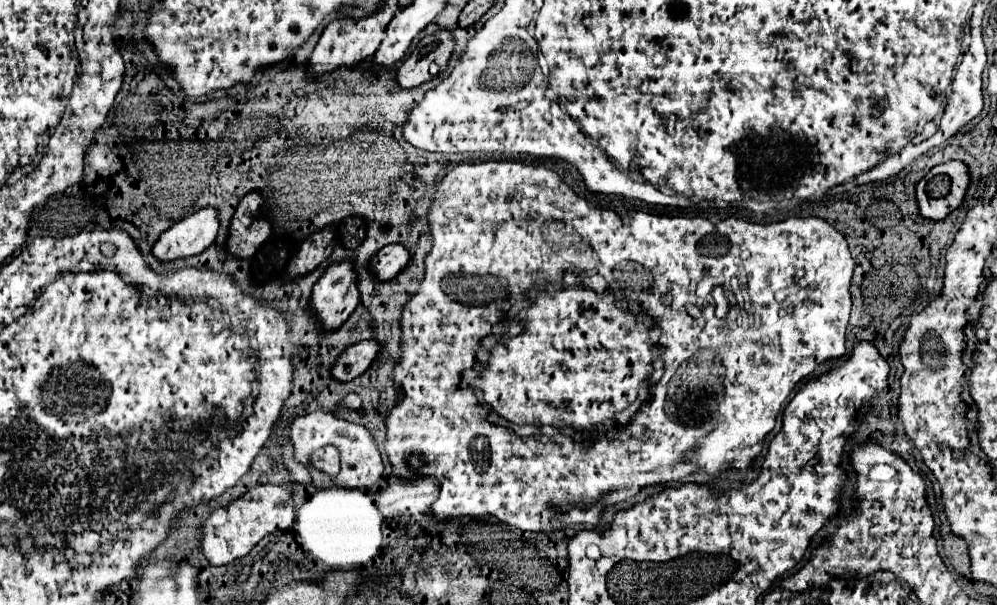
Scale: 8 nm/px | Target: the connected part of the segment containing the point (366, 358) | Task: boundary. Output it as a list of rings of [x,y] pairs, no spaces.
[[[358,341],[346,347],[330,371],[332,379],[344,383],[360,377],[370,367],[378,351],[380,351],[380,345],[374,345],[374,341]]]

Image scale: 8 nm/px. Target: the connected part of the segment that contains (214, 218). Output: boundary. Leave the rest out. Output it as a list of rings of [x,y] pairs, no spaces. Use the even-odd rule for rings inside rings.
[[[204,207],[184,221],[176,223],[160,235],[152,247],[152,255],[158,261],[174,261],[178,257],[200,255],[210,247],[218,233],[218,213],[216,209]]]

